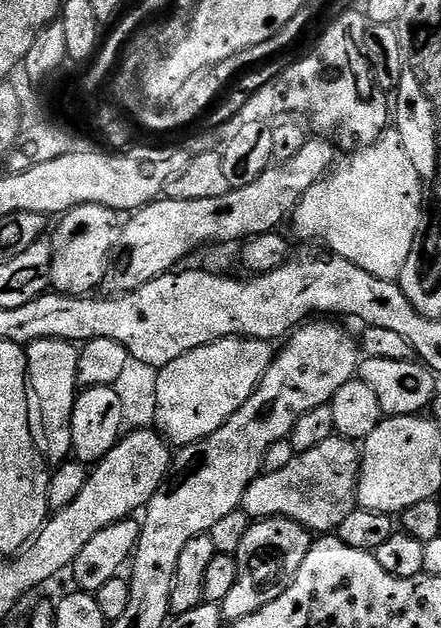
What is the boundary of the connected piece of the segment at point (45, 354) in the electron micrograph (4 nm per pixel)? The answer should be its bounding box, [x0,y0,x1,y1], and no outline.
[25,340,79,466]

